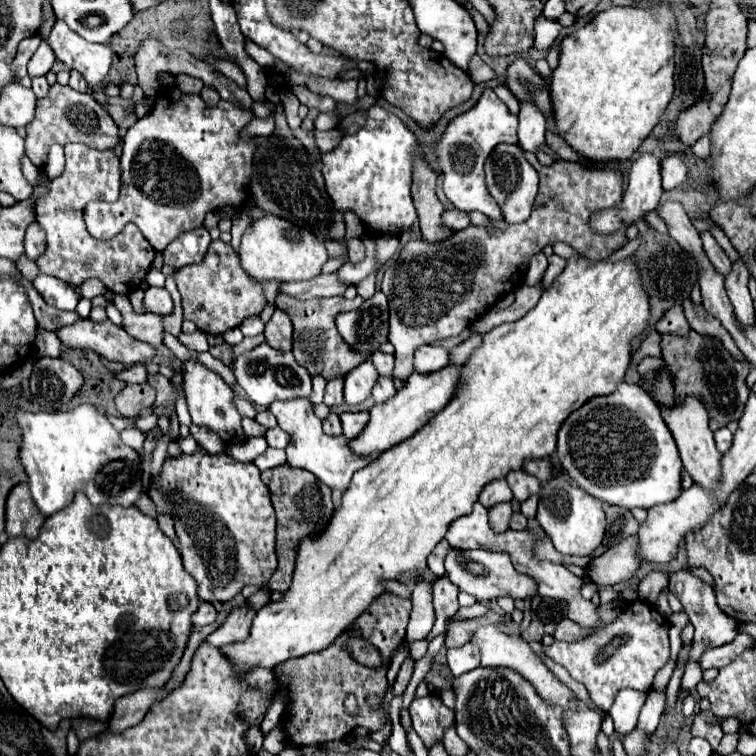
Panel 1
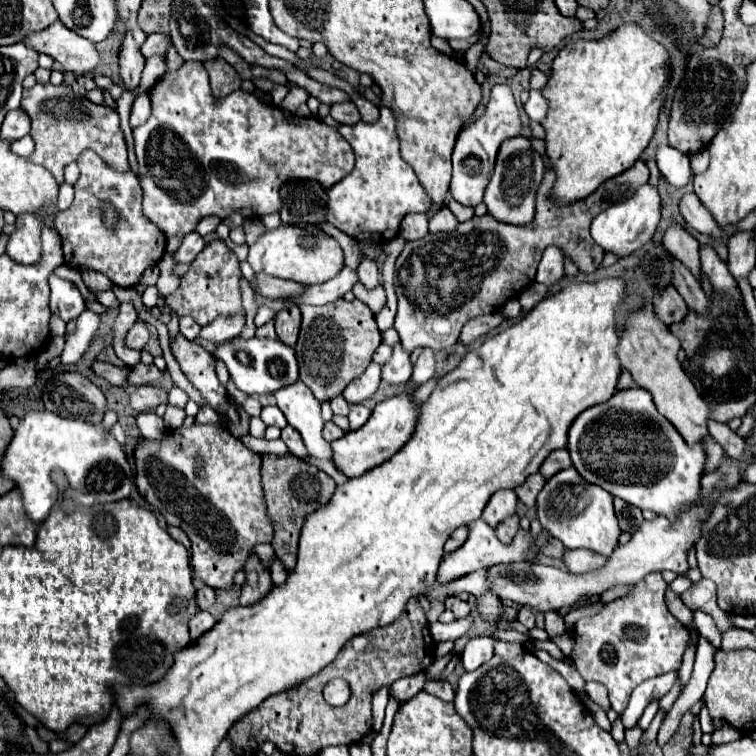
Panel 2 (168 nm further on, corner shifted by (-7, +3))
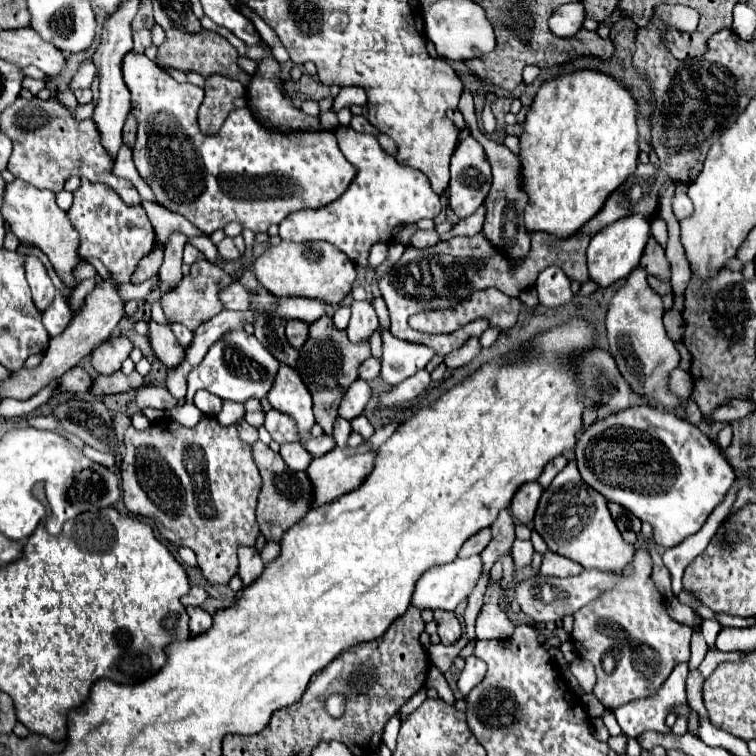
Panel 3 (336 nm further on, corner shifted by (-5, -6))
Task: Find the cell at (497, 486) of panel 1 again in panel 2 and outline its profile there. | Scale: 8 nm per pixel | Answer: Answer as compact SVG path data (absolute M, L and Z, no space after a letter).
M506 489L506 491L498 491L490 497L484 513L482 513L482 521L488 523L492 529L498 527L498 523L502 523L504 519L512 517L514 511L516 511L516 493Z

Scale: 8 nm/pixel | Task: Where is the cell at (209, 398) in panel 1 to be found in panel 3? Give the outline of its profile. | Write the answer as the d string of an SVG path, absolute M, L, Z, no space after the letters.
M150 320L150 344L154 354L168 366L180 366L184 362L184 348L178 346L178 340L174 338L170 326L160 326L154 320Z

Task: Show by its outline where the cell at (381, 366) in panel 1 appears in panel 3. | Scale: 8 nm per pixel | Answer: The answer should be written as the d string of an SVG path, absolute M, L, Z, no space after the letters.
M368 358L368 360L364 360L362 362L362 366L360 366L360 378L364 378L364 380L374 380L378 374L380 374L380 358Z

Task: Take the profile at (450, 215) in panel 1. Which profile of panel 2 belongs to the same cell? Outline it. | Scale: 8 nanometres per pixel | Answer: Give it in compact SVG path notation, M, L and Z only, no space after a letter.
M442 207L438 213L434 213L432 215L432 219L430 219L430 233L440 233L440 231L452 231L452 229L456 229L456 225L458 225L458 221L456 221L456 217L450 213L450 209L448 207Z

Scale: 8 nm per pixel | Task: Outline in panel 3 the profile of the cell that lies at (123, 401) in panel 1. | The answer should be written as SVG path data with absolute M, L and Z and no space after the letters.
M142 386L138 388L138 394L136 394L136 406L138 410L144 410L144 408L172 410L176 406L176 400L162 386Z

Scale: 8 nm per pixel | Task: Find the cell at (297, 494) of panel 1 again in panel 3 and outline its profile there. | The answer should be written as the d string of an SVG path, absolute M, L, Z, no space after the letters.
M260 440L252 444L252 456L254 456L254 462L262 476L262 490L258 496L258 510L256 510L258 526L260 526L260 532L266 536L266 540L274 540L280 544L284 532L288 528L292 528L300 518L304 518L306 512L312 510L314 486L310 482L310 478L306 476L306 472L290 470L284 464L282 456L278 452L272 452Z

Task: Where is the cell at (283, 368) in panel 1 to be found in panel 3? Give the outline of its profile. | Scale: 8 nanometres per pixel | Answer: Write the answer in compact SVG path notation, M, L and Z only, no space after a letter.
M230 332L208 350L204 360L188 374L186 403L193 404L194 392L198 388L204 388L220 398L234 400L234 402L246 402L248 398L264 398L274 378L280 370L280 362L250 334L246 332Z

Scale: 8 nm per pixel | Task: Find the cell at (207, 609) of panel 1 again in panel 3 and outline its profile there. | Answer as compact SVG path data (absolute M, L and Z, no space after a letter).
M192 586L190 592L182 598L182 604L184 604L184 606L202 606L202 604L206 602L206 598L208 598L208 594L206 594L204 588Z

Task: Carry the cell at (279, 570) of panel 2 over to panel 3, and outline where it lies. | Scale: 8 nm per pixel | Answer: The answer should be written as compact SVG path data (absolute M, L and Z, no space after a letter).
M268 542L268 544L264 546L264 550L260 552L260 556L262 556L262 562L264 562L264 564L274 562L274 560L278 558L278 554L280 554L280 544L276 544L276 542Z

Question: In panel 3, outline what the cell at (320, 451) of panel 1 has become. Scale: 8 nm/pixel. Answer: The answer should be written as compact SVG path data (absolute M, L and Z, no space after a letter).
M286 364L280 366L274 386L268 394L268 402L274 410L294 418L300 442L308 442L312 438L312 426L316 424L312 414L312 396L294 368Z

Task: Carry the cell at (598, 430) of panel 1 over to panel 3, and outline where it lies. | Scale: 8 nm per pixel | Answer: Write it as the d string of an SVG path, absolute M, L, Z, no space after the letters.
M630 406L596 420L576 440L574 456L582 480L598 490L606 500L624 506L642 522L652 524L654 542L662 548L672 548L684 538L696 534L710 512L722 502L736 478L728 460L720 454L716 444L700 432L700 428L658 406Z

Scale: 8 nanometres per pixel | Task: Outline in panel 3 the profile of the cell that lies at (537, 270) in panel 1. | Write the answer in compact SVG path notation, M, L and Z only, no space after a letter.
M548 266L536 280L536 290L540 304L552 308L568 302L572 298L570 280L558 266Z

